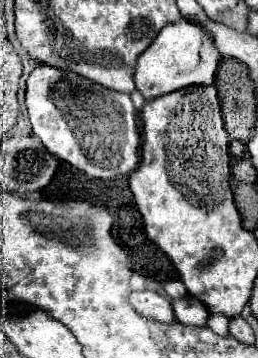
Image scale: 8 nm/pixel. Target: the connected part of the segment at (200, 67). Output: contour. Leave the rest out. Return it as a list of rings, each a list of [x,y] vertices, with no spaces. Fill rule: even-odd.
[[[180,18],[178,22],[166,24],[158,38],[138,56],[136,64],[136,90],[146,98],[158,98],[188,86],[210,86],[214,82],[214,74],[220,62],[220,52],[216,50],[214,38],[194,20]]]

